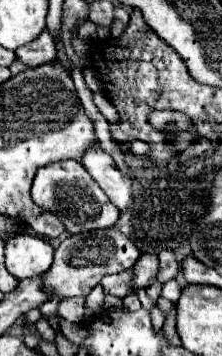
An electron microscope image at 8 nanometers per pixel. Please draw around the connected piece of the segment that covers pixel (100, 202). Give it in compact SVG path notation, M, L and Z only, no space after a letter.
M65 159L41 167L33 179L31 197L35 205L43 207L49 213L55 213L69 235L89 233L95 229L107 229L115 225L115 205L107 199L103 189L95 185L95 179L79 161Z

